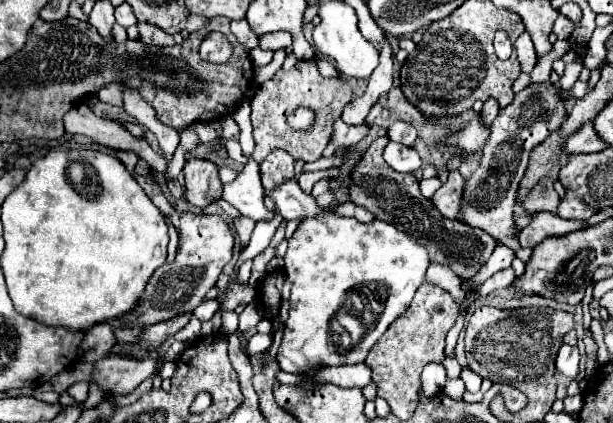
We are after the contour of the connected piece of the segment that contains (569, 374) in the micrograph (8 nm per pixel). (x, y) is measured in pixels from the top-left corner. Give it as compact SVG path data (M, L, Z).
M561 345L557 359L555 359L555 365L561 375L575 381L579 375L579 349L571 347L571 345Z

